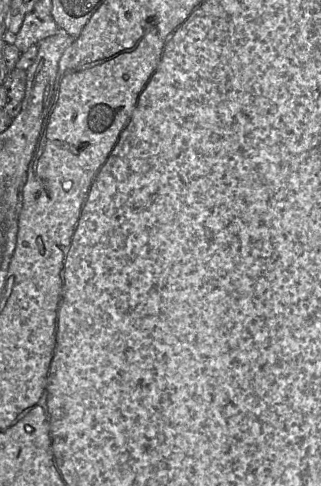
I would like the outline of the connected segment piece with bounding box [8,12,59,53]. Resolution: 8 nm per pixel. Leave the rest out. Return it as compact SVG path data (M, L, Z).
M30 12L25 16L20 31L14 37L8 38L8 43L13 43L22 53L58 31L59 27L54 19L43 20Z

